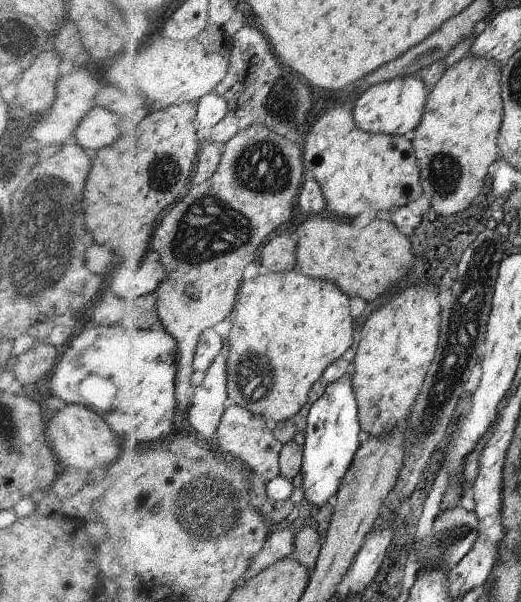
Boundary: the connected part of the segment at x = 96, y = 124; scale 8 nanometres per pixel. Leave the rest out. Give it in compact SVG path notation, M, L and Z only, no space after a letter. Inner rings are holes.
M94 106L73 131L76 144L92 154L112 145L122 133L120 116L105 107Z

